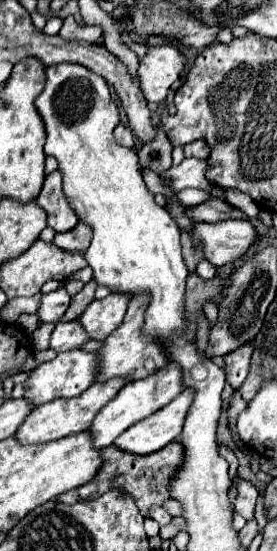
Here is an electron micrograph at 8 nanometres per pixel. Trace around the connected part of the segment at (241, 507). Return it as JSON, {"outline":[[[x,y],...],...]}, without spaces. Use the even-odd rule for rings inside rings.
{"outline":[[[241,480],[241,484],[239,484],[239,496],[235,500],[235,510],[245,520],[253,520],[257,498],[259,498],[259,492],[255,490],[255,486],[251,482],[247,482],[247,480]]]}

